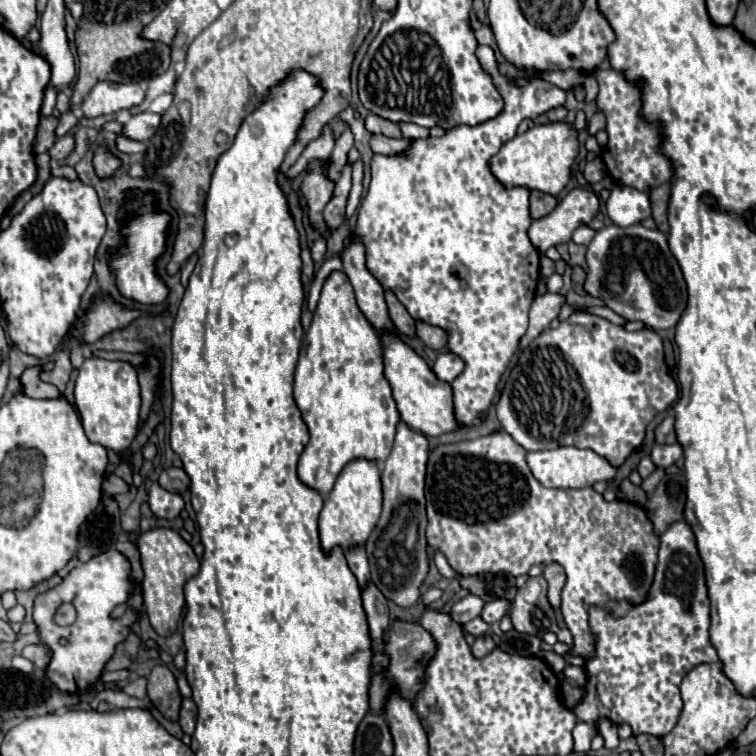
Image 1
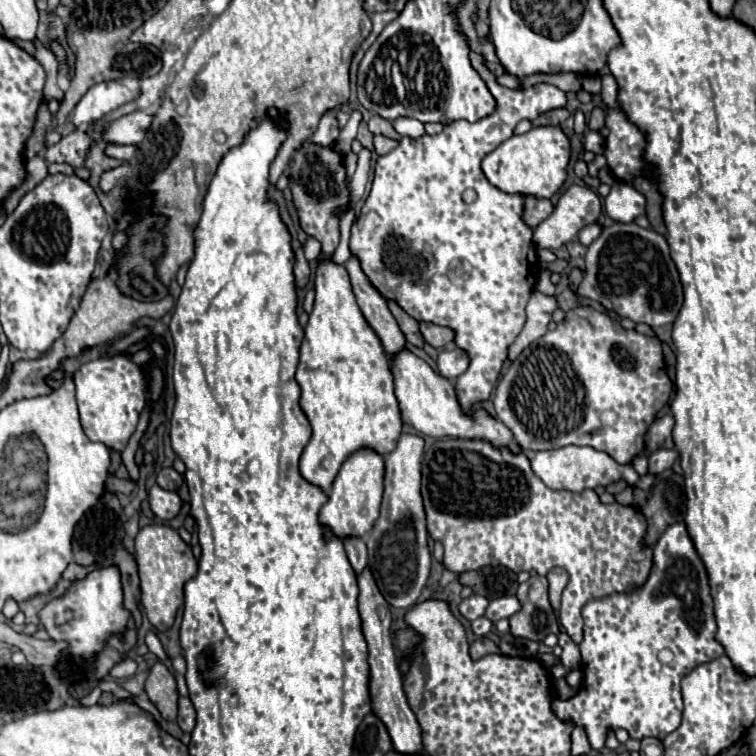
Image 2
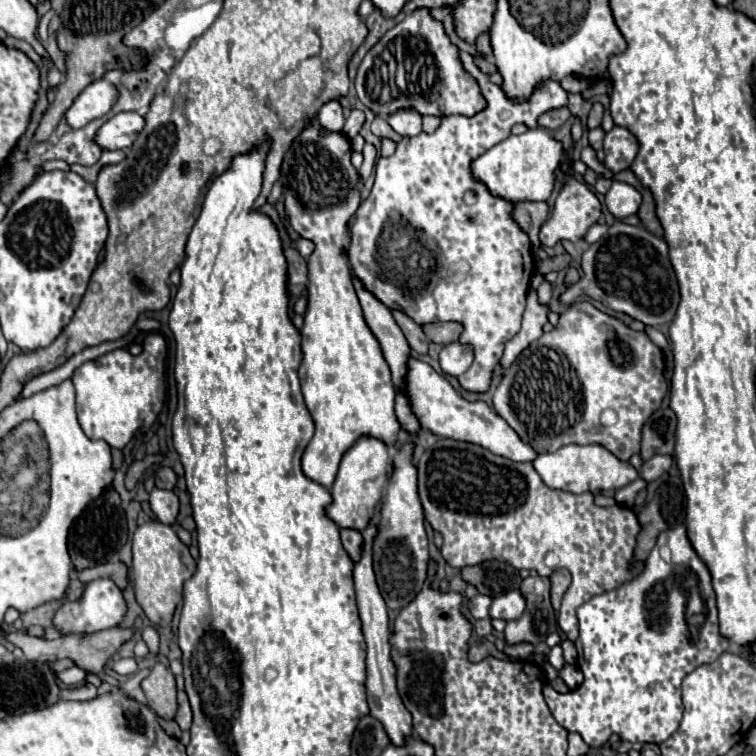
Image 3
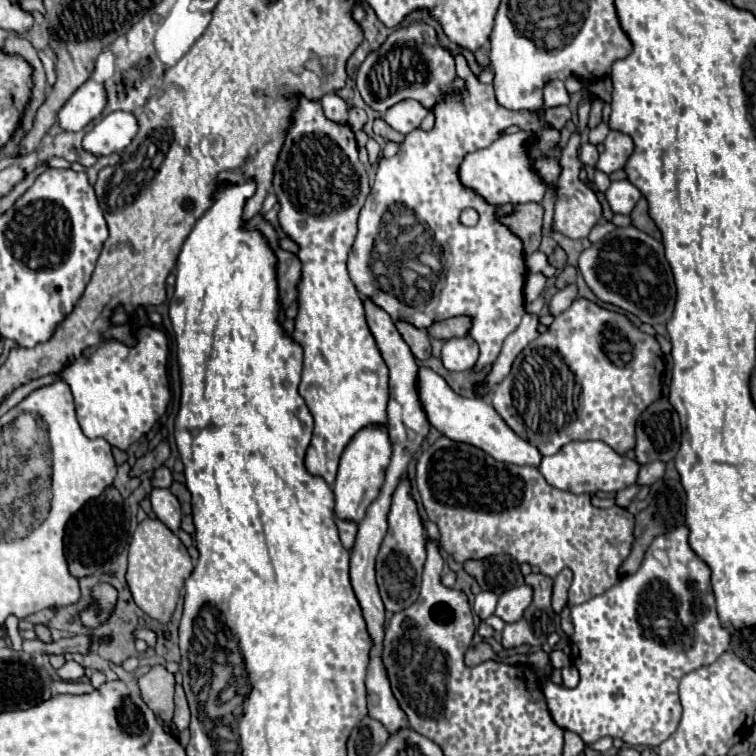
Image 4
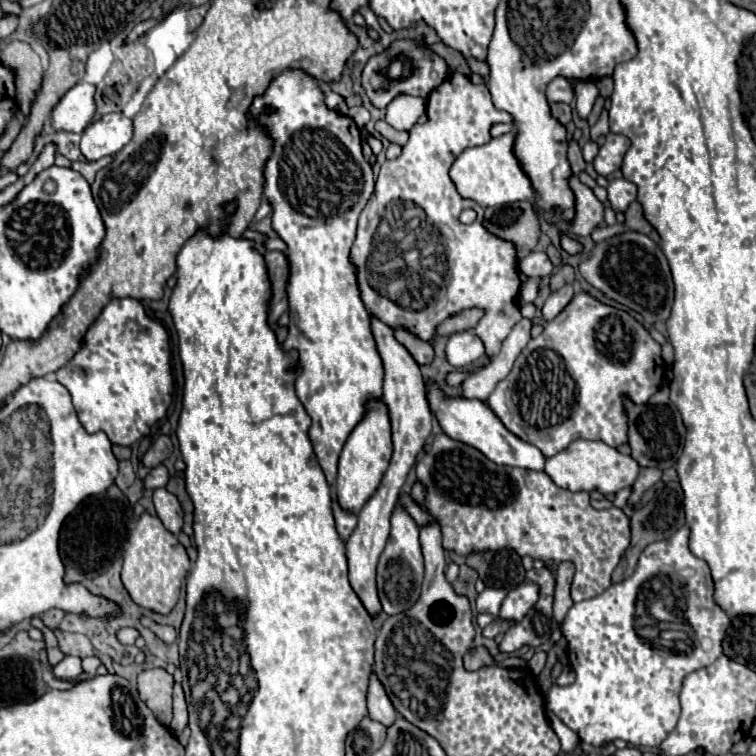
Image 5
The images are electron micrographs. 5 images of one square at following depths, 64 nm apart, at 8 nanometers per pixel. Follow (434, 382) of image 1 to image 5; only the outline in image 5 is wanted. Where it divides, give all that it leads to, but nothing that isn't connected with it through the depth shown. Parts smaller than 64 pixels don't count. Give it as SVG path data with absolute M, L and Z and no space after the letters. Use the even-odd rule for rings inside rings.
M430 384L428 388L428 400L430 400L430 408L436 414L442 430L458 440L464 442L468 446L474 446L476 450L480 450L488 460L496 462L496 464L504 464L504 466L520 466L526 470L544 470L546 464L546 456L532 444L520 440L518 436L514 436L512 432L508 432L504 428L504 424L498 420L498 416L480 400L468 400L468 398L444 398L442 390L436 384Z

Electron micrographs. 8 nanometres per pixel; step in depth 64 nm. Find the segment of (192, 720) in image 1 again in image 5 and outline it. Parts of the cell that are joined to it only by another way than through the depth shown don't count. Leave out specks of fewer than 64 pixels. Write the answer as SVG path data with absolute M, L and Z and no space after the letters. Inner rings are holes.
M174 686L174 720L170 724L170 730L180 736L182 730L186 728L188 724L188 710L186 710L186 700L184 700L184 694L182 694L182 686Z

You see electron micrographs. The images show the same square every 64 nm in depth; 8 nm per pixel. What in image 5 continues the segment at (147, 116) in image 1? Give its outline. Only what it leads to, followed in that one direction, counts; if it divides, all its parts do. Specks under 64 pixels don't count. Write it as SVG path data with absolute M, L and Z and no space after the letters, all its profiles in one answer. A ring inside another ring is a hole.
M122 112L106 114L92 122L80 140L80 152L86 160L100 160L104 156L114 156L132 138L132 120Z

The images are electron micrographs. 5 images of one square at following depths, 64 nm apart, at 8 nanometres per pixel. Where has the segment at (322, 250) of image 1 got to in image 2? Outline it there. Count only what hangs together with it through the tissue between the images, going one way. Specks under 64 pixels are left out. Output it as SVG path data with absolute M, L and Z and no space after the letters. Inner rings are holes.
M308 238L303 245L305 257L308 261L316 260L321 250L321 244L315 238Z

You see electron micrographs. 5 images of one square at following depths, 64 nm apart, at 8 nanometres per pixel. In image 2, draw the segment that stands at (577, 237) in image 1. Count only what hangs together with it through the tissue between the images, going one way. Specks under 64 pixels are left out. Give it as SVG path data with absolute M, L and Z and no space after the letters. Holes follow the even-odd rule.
M590 224L590 226L586 226L586 228L580 230L578 240L588 246L588 244L592 244L600 234L602 234L602 226L600 226L600 224Z

